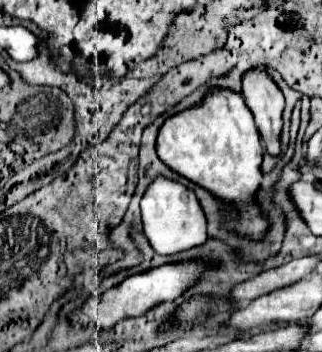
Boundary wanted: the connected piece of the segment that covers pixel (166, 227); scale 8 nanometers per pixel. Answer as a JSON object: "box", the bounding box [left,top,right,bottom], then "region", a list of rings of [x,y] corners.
{"box":[141,175,207,255],"region":[[[157,175],[149,183],[141,199],[141,217],[143,217],[143,231],[147,233],[149,243],[159,255],[173,255],[187,247],[203,245],[207,239],[207,217],[195,191],[171,177]]]}

